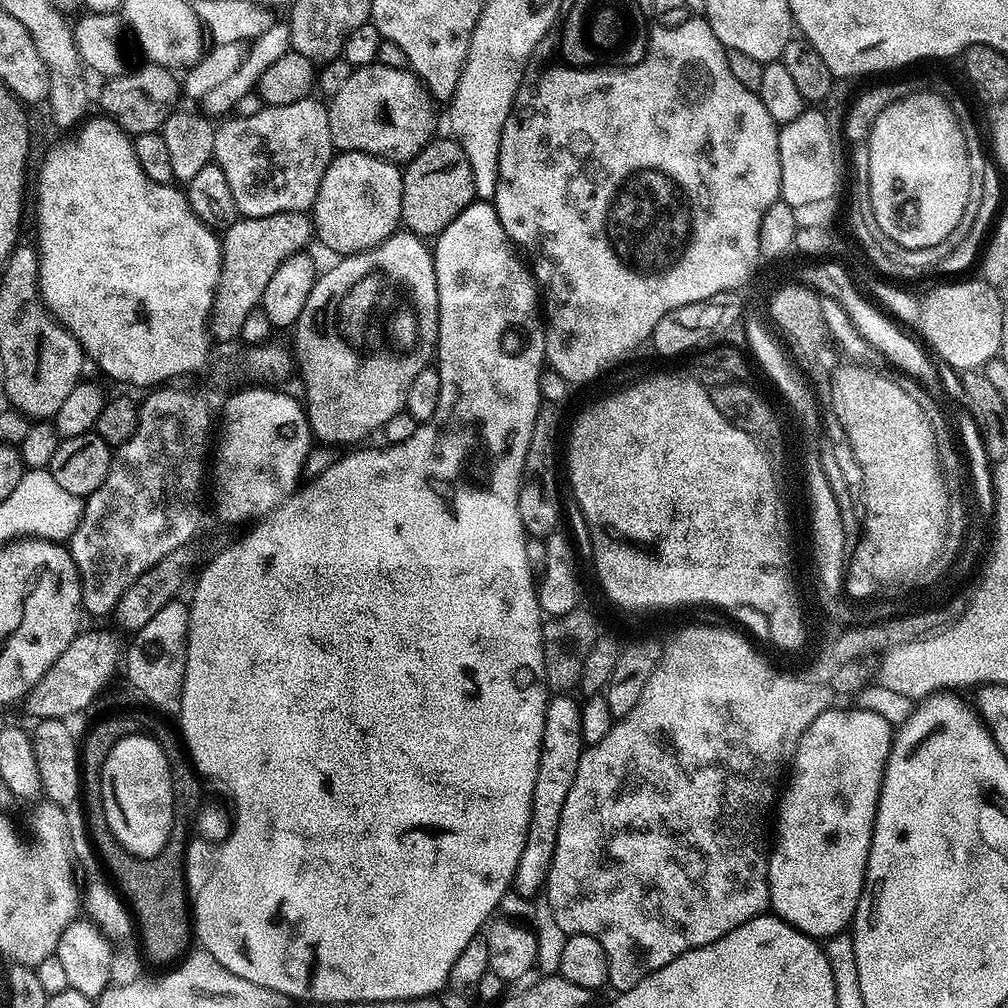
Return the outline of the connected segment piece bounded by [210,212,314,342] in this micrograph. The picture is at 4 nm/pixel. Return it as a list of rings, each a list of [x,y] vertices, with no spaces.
[[[283,212],[270,214],[266,218],[237,218],[229,228],[223,229],[220,240],[220,277],[212,303],[210,332],[217,341],[235,341],[240,335],[242,325],[251,312],[261,307],[260,299],[266,294],[266,285],[274,278],[274,270],[282,266],[291,256],[303,253],[308,243],[313,243],[314,225],[308,212]]]

